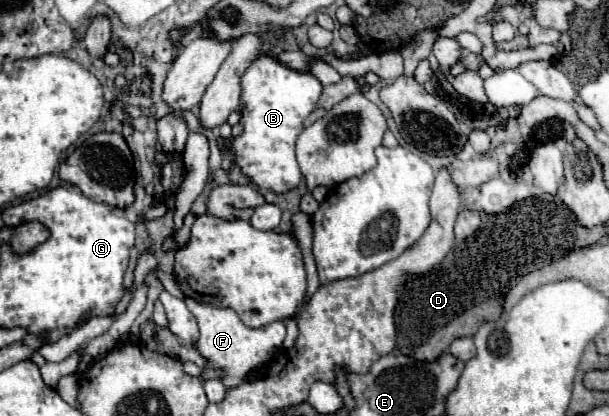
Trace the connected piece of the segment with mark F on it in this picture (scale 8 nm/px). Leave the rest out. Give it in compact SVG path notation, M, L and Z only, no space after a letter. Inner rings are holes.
M190 297L186 299L186 305L194 313L194 317L198 321L198 329L200 329L200 339L198 339L196 347L210 361L202 379L218 377L224 381L224 385L228 389L238 387L248 377L248 373L256 365L266 363L272 357L272 353L276 349L280 349L280 345L284 341L284 335L286 335L284 321L274 321L264 327L252 329L252 327L246 327L242 323L242 319L238 317L238 313L230 307L222 307L222 305L214 305L214 303L198 303L196 299L190 299Z

